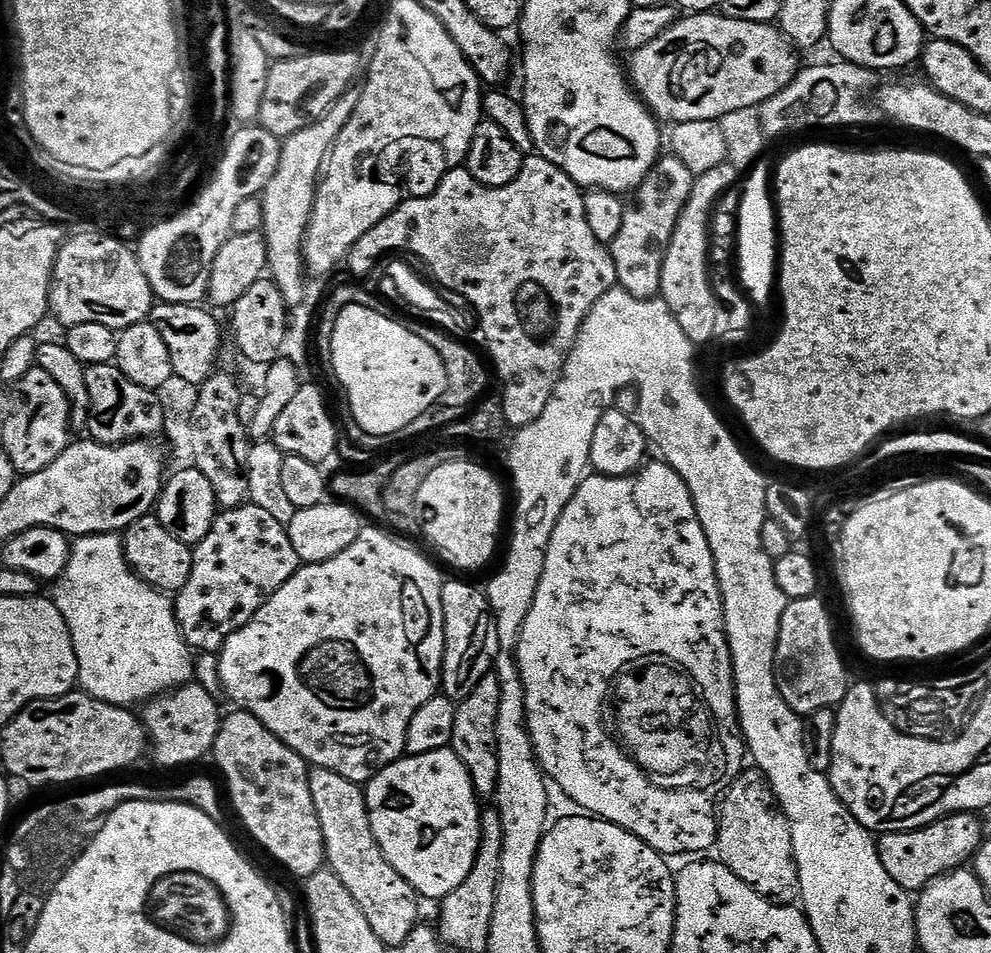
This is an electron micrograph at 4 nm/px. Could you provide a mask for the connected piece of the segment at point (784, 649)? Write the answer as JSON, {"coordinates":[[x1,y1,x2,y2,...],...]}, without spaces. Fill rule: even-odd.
{"coordinates":[[819,595,811,596,810,598,802,598,801,600,789,600,786,610,782,614,782,626,778,630,778,646,776,647,776,670,778,682,778,690,782,694,782,698,786,698,786,706,790,706,790,710,797,712,801,718,807,718,813,716,818,710,823,708,835,709,840,703,844,701,845,694,848,693,850,687,850,679,848,680,848,672,844,669,844,660,840,657,842,654,841,649,838,647,838,636,834,631,834,626,832,630,832,620,828,617,828,608,826,605,820,601,821,597]]}

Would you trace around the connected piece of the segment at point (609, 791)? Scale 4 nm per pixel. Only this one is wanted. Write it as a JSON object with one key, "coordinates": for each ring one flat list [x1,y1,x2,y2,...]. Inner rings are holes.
{"coordinates":[[648,462,628,476,585,475,566,510,562,510,554,534,550,534,548,549,544,552,542,578,530,614,526,614,514,655,524,687,524,714,528,733,532,736,532,748,544,774,554,784,562,783,581,804,627,825,645,840,698,840,698,848,712,844,712,797,740,765,744,731,740,728,740,715,736,713,736,683,728,635,724,629,724,603,716,577,714,554,706,530,702,530,694,498,686,482,682,482,671,466]]}

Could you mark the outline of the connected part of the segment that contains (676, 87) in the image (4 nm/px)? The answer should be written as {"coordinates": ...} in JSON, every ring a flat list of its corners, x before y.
{"coordinates":[[716,10,698,12,677,19,676,23,670,26,670,30,666,30,666,34,658,34,658,38,654,38,654,42,650,42,650,46,642,46,637,52,631,53,630,84,636,95,652,111,657,121,672,120,673,125,686,122,706,122,707,120,720,121,724,115,733,114,734,111,746,110,747,108,759,109,760,105,766,103,770,98,774,98,774,94,778,94,786,85,791,84,802,64,796,55,798,55,797,49,792,41,780,31,779,27,772,24,759,24,758,22,738,22,738,18,726,18]]}

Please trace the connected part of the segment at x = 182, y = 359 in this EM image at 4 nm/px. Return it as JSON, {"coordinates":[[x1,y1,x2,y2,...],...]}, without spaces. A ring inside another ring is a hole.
{"coordinates":[[153,303,150,322,170,350,172,375,184,384,199,386,210,378,220,356,220,324,200,304]]}

